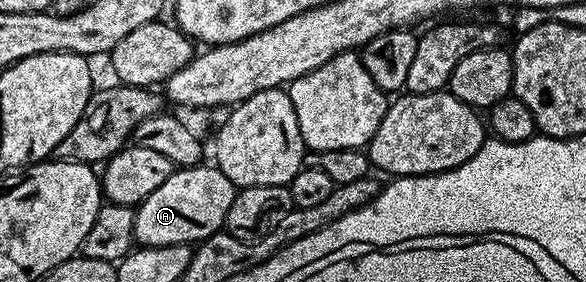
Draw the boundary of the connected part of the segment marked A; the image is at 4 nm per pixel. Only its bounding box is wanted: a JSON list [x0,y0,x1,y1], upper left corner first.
[134,162,235,246]

